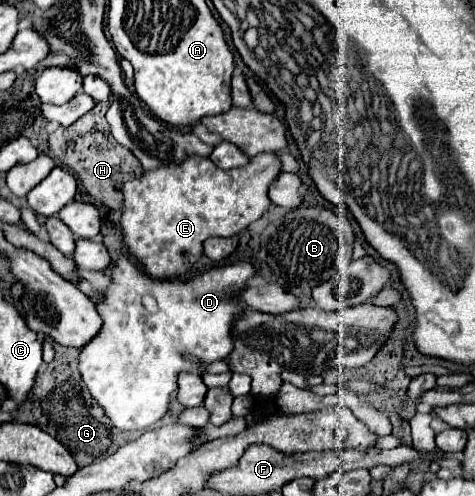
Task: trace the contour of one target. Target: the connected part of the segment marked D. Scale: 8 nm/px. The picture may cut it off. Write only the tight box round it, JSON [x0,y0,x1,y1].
[79,253,255,431]

